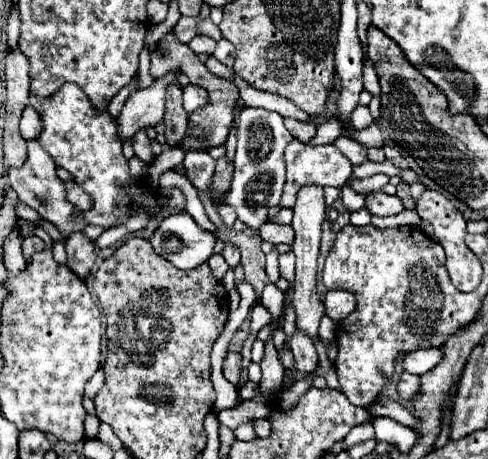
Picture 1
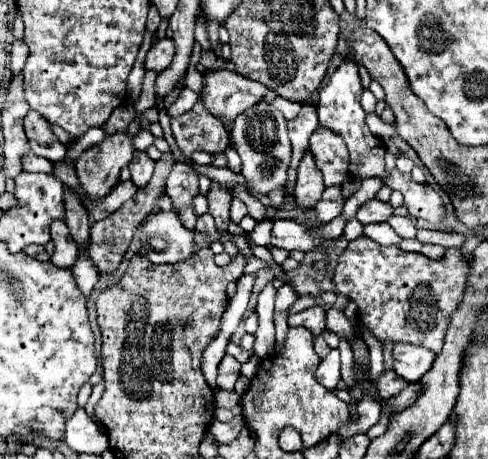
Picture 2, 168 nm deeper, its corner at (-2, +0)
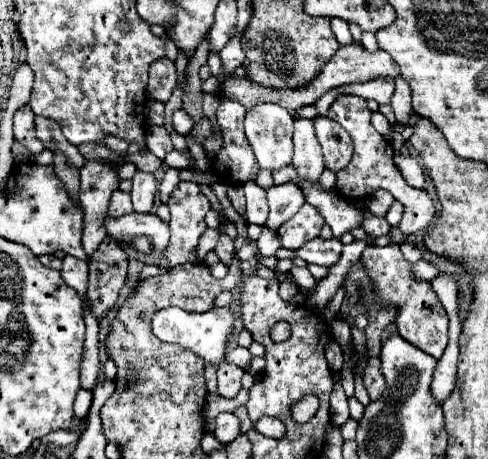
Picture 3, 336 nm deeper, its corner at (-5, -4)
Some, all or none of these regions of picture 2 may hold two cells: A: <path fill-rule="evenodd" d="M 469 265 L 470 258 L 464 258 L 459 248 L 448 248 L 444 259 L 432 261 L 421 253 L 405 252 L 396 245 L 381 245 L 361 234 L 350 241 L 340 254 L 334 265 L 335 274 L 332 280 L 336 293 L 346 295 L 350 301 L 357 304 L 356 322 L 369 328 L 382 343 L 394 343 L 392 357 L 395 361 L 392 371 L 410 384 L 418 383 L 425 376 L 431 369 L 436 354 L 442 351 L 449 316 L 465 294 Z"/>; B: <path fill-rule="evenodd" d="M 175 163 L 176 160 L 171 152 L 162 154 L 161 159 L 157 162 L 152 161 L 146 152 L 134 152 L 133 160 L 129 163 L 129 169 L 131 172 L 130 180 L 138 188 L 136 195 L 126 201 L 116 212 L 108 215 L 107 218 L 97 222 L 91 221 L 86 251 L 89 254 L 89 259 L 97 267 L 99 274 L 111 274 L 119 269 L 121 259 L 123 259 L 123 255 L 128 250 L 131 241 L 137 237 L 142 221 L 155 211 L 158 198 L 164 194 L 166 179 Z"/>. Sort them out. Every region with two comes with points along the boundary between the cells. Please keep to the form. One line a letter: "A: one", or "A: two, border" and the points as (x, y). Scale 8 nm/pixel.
A: two, border (394, 343), (402, 341), (425, 346), (435, 354)
B: two, border (155, 162), (148, 183), (138, 189)

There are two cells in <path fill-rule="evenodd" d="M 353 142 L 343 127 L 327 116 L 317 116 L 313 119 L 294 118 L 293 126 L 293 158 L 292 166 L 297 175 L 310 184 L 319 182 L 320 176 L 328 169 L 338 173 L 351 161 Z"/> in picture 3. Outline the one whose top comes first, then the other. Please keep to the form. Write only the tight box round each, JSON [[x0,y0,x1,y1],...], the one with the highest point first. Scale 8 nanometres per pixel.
[[314,116,353,173],[292,118,325,184]]

